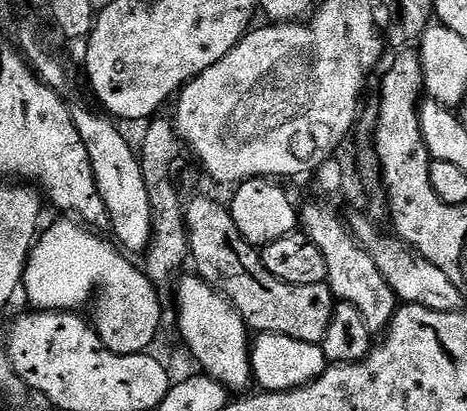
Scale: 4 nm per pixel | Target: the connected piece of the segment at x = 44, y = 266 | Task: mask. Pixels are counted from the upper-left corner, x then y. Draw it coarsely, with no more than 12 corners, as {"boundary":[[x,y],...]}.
{"boundary":[[74,219],[41,230],[22,276],[35,310],[81,310],[120,355],[162,325],[156,286]]}

